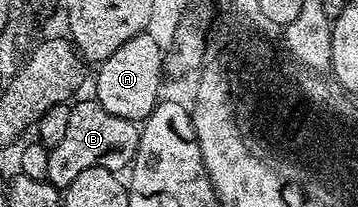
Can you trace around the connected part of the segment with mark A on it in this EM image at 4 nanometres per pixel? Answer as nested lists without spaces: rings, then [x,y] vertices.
[[[147,32],[135,35],[127,43],[123,43],[123,47],[115,51],[115,55],[100,62],[98,69],[101,70],[97,73],[97,94],[95,94],[97,104],[103,107],[103,111],[111,111],[111,115],[119,115],[119,119],[138,123],[144,121],[163,97],[161,94],[161,56],[163,56],[163,50],[159,43]]]

